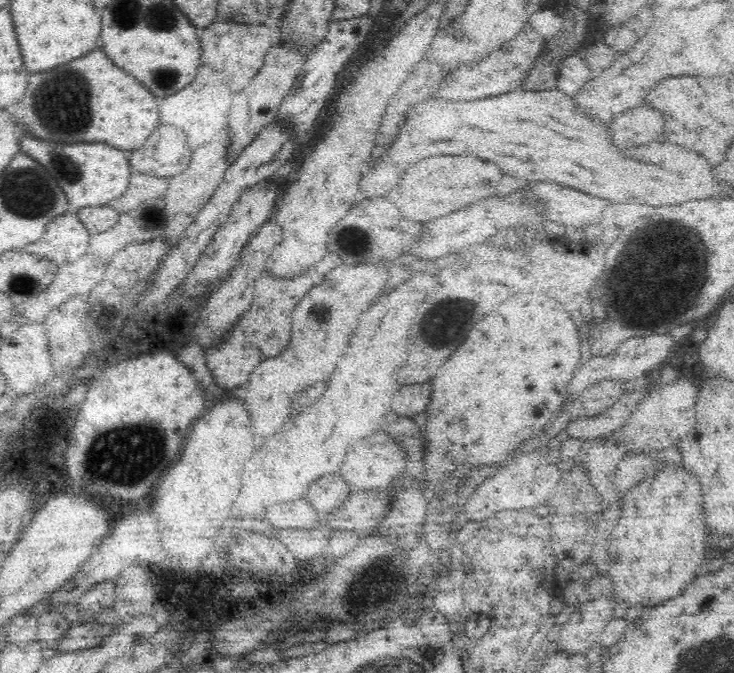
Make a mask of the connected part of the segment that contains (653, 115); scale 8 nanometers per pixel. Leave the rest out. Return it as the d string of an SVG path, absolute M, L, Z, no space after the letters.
M638 106L610 122L612 140L618 148L632 148L656 140L664 130L664 116L656 108Z

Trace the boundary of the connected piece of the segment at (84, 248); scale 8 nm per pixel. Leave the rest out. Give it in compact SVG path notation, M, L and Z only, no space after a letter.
M77 210L56 216L44 230L40 240L24 246L24 252L44 256L48 260L64 265L78 261L90 253L91 234L78 217Z

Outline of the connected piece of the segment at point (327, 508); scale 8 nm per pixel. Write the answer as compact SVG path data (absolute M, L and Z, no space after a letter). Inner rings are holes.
M326 476L322 480L322 484L316 486L316 490L312 490L312 506L322 512L328 514L332 510L336 510L338 506L342 506L352 494L352 487L348 482L342 480L342 476ZM316 494L316 496L314 496Z

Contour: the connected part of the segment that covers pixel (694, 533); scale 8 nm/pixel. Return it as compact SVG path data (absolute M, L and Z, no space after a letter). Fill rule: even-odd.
M674 466L674 486L670 486L672 470L664 468L664 476L660 470L658 473L619 497L610 497L612 511L622 508L622 518L614 528L614 514L611 513L601 542L600 550L606 556L605 571L615 586L619 606L630 614L680 596L694 578L700 546L704 546L706 524L698 480L690 476L686 468ZM654 498L664 498L664 502L654 502Z

